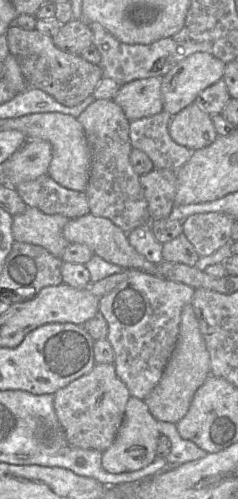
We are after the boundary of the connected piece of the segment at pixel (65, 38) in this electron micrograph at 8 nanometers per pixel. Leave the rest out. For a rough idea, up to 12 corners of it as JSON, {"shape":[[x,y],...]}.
{"shape":[[85,20],[61,24],[52,37],[64,52],[81,55],[93,44]]}

